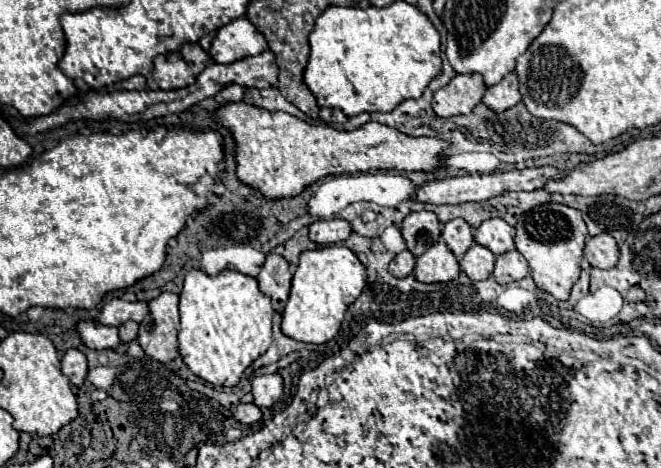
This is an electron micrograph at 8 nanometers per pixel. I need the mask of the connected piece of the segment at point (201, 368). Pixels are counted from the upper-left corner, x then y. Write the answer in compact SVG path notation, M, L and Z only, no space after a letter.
M191 269L179 293L179 353L183 363L193 375L207 383L235 387L243 371L269 349L273 341L273 313L271 299L259 291L253 277L233 269L211 277L201 269Z

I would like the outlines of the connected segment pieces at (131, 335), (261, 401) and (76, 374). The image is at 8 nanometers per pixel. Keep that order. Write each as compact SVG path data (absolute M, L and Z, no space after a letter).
M127 321L119 327L119 337L121 337L123 343L129 343L137 337L137 331L139 331L139 325L135 321Z
M279 373L275 375L259 375L253 379L253 397L255 397L255 405L265 409L275 405L281 395L283 395L283 379Z
M69 349L65 351L61 359L61 371L69 377L73 385L83 385L85 375L87 375L87 359L79 349Z

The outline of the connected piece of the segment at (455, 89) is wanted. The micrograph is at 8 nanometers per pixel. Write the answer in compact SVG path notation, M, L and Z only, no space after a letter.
M455 75L445 87L435 91L431 107L437 117L467 115L483 99L485 91L481 75Z

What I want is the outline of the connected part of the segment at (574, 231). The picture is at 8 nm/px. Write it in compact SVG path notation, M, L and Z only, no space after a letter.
M557 203L539 205L521 215L515 231L515 247L527 259L535 285L555 299L567 301L571 287L577 283L581 273L581 255L587 237L587 227L581 219L581 213Z

